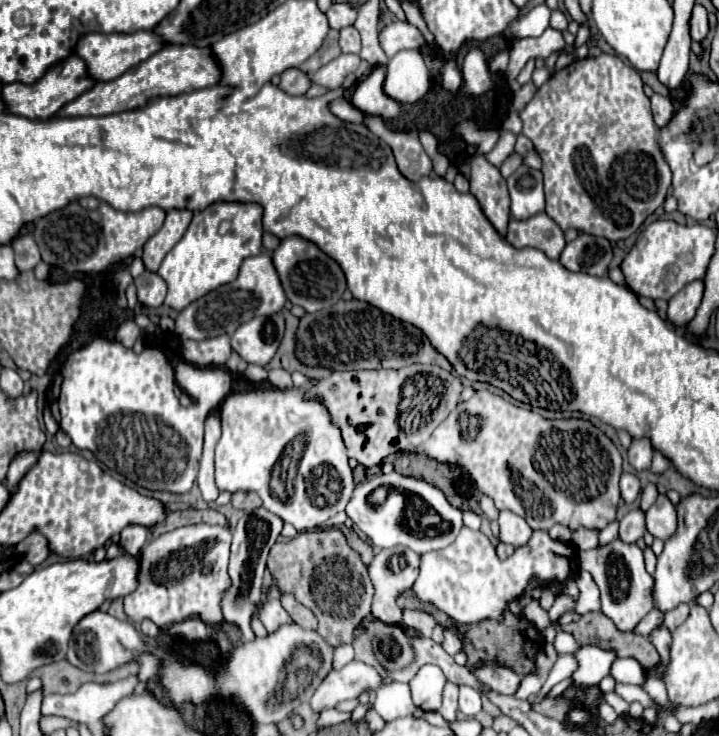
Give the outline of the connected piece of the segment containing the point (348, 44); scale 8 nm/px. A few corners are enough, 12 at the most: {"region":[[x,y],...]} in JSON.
{"region":[[351,27],[343,37],[343,53],[359,53],[361,37]]}

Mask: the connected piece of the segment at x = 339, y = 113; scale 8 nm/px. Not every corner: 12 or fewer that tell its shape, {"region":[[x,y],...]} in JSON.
{"region":[[335,99],[329,109],[345,123],[361,123],[363,113],[345,99]]}

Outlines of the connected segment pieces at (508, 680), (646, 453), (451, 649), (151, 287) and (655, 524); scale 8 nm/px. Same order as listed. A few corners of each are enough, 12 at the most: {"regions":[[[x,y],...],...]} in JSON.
{"regions":[[[485,663],[475,677],[491,691],[515,695],[521,677],[509,667]],[[633,439],[629,463],[635,471],[651,467],[649,439]],[[445,631],[443,649],[449,655],[461,651],[457,633]],[[153,273],[135,279],[137,297],[147,307],[161,307],[167,287]],[[665,495],[647,509],[647,531],[667,541],[677,531],[677,511]]]}

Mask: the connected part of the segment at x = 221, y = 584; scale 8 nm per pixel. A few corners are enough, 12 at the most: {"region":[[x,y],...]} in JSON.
{"region":[[231,531],[151,539],[129,619],[219,629]]}

